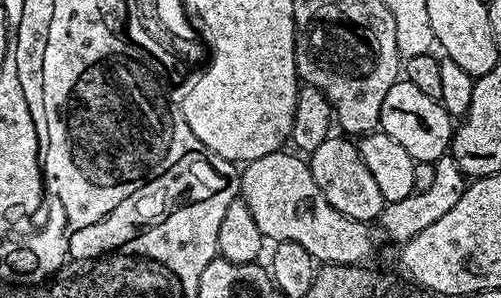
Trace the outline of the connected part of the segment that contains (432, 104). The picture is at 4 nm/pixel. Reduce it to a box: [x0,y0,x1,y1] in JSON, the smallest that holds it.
[379,79,454,162]

